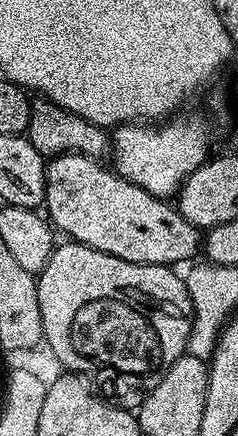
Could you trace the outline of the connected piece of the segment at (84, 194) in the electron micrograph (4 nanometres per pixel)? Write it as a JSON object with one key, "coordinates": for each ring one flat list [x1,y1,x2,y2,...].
{"coordinates":[[56,155,47,163,45,173,45,215,56,232,64,231,68,240,84,243,98,251,121,257,134,263,148,263,171,267,191,259,201,251,201,231,185,217,181,217,178,206,171,207,166,198,149,193,128,179,115,174,110,166,102,167,102,162,90,159,88,155]]}

